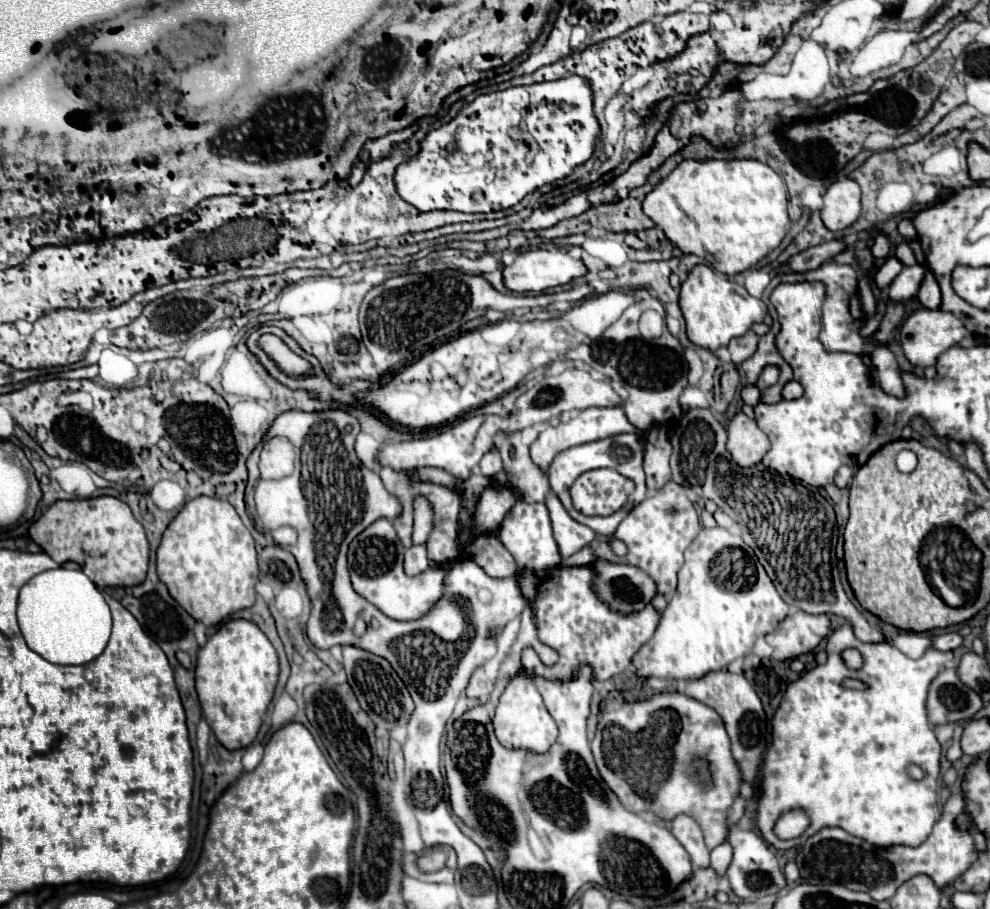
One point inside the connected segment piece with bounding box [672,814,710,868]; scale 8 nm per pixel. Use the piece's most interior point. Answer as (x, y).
(687, 832)

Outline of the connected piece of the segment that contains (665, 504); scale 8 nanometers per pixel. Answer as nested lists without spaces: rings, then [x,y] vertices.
[[[668,482],[664,488],[660,488],[656,494],[648,496],[644,502],[636,504],[632,512],[620,522],[620,526],[614,532],[614,538],[622,540],[628,548],[628,554],[624,558],[618,558],[606,540],[598,544],[598,558],[616,562],[616,564],[630,564],[640,570],[644,570],[658,586],[658,594],[670,596],[676,588],[676,574],[684,564],[684,550],[688,544],[696,538],[700,532],[700,516],[694,510],[694,504],[686,498],[682,488],[674,482]]]

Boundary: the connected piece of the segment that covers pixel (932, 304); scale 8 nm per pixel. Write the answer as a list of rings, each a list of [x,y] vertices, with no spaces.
[[[926,270],[926,274],[924,274],[924,280],[918,290],[918,300],[924,308],[930,308],[930,310],[940,308],[940,286],[930,270]]]

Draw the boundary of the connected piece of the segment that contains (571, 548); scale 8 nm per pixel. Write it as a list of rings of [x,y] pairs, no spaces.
[[[548,492],[546,508],[550,512],[554,538],[558,542],[562,558],[568,558],[568,556],[576,554],[580,548],[584,548],[584,546],[594,542],[596,534],[588,526],[574,522],[574,518],[568,516],[568,512],[564,510],[562,502],[558,500],[558,496],[554,492]]]

